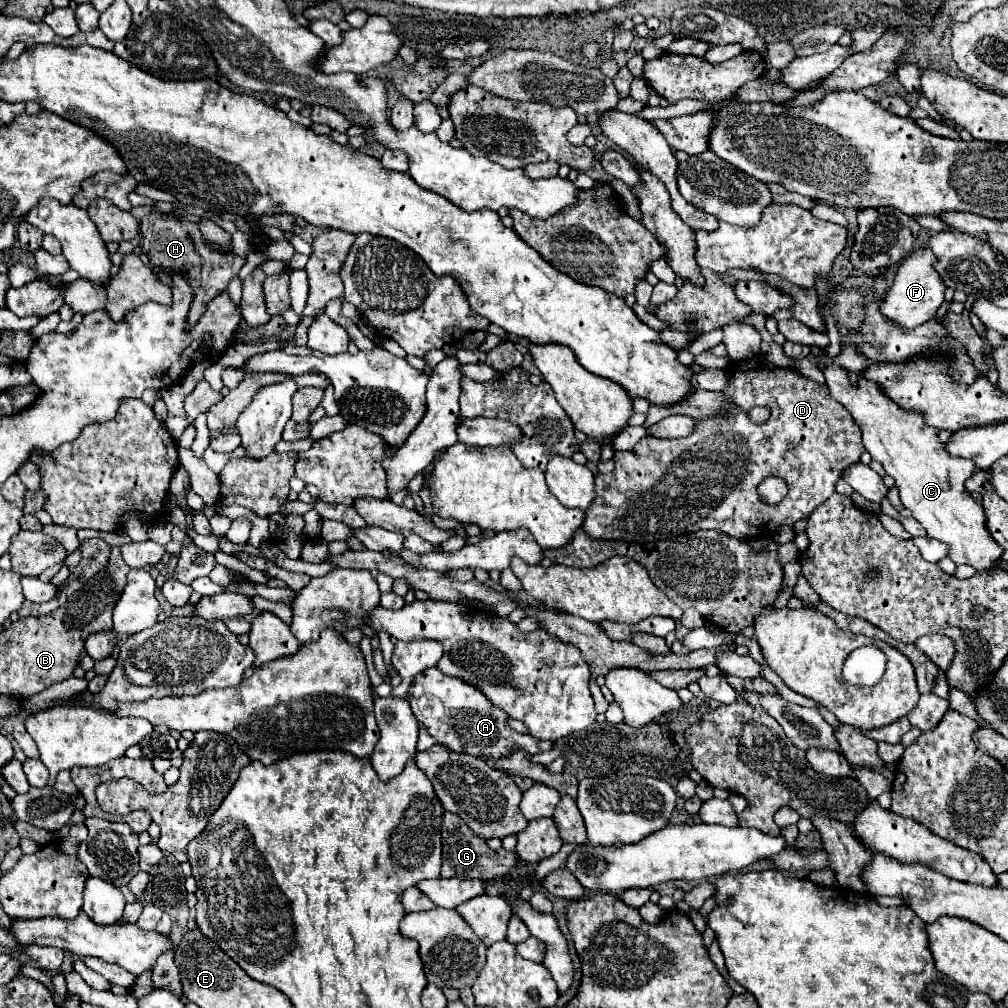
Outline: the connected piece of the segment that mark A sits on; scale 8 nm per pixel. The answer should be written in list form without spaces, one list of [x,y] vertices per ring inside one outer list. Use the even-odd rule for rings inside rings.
[[[431,667],[431,669],[427,669],[415,677],[415,683],[409,689],[407,701],[409,701],[417,721],[427,727],[429,735],[433,735],[437,743],[441,743],[447,749],[457,751],[457,753],[467,753],[467,755],[475,755],[475,757],[477,755],[503,757],[503,755],[509,755],[515,747],[525,749],[531,755],[553,749],[551,741],[539,741],[531,735],[515,733],[507,725],[507,715],[501,709],[493,707],[481,691],[475,691],[475,687],[467,685],[461,679],[455,679],[455,677],[441,673],[437,667]],[[453,717],[455,719],[461,717],[461,723],[457,721],[453,725],[451,723]]]

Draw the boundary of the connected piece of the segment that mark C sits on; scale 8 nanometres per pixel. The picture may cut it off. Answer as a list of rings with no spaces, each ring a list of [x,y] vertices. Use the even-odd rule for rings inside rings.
[[[815,277],[815,289],[819,293],[819,311],[823,313],[825,309],[831,309],[833,313],[833,319],[839,327],[839,339],[841,339],[841,353],[835,355],[835,357],[827,357],[827,349],[819,349],[819,353],[815,355],[815,363],[817,367],[823,371],[825,375],[825,381],[829,385],[829,393],[833,399],[837,399],[851,415],[853,419],[857,421],[857,425],[861,427],[863,431],[863,445],[865,449],[871,453],[873,461],[879,461],[885,469],[887,475],[891,475],[895,479],[895,487],[899,489],[899,497],[901,497],[901,503],[903,507],[907,507],[913,517],[925,527],[927,535],[933,537],[933,539],[939,539],[939,541],[945,541],[951,545],[951,551],[949,551],[949,557],[961,565],[961,563],[967,563],[967,565],[973,565],[977,571],[987,571],[987,569],[993,569],[997,559],[1001,559],[1001,547],[987,535],[987,529],[985,529],[985,515],[983,515],[983,509],[981,505],[977,505],[973,501],[973,497],[965,491],[963,483],[975,473],[975,465],[971,463],[971,459],[959,459],[959,457],[949,457],[945,451],[943,451],[943,443],[939,441],[937,437],[937,429],[927,425],[923,415],[919,411],[905,411],[901,409],[895,401],[891,401],[883,391],[881,391],[881,385],[875,383],[875,381],[869,381],[863,371],[873,365],[871,359],[867,359],[855,345],[851,345],[851,329],[857,329],[863,321],[867,321],[867,313],[865,313],[865,305],[869,303],[869,295],[865,295],[861,289],[857,287],[843,287],[843,283],[835,281],[833,277],[823,277],[823,279],[817,279]],[[849,373],[855,373],[857,375],[857,383],[851,383],[849,381]]]

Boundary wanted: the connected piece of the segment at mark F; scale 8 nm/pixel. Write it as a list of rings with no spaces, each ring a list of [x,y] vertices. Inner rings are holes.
[[[919,247],[913,251],[913,255],[909,255],[907,259],[903,259],[903,263],[899,265],[897,273],[895,273],[895,281],[891,285],[891,289],[887,291],[887,295],[881,301],[881,315],[887,317],[889,321],[897,323],[903,329],[915,329],[921,323],[927,323],[935,317],[937,309],[941,307],[943,293],[945,293],[945,285],[939,279],[939,273],[935,273],[933,269],[935,263],[935,255],[931,255],[931,251]]]

